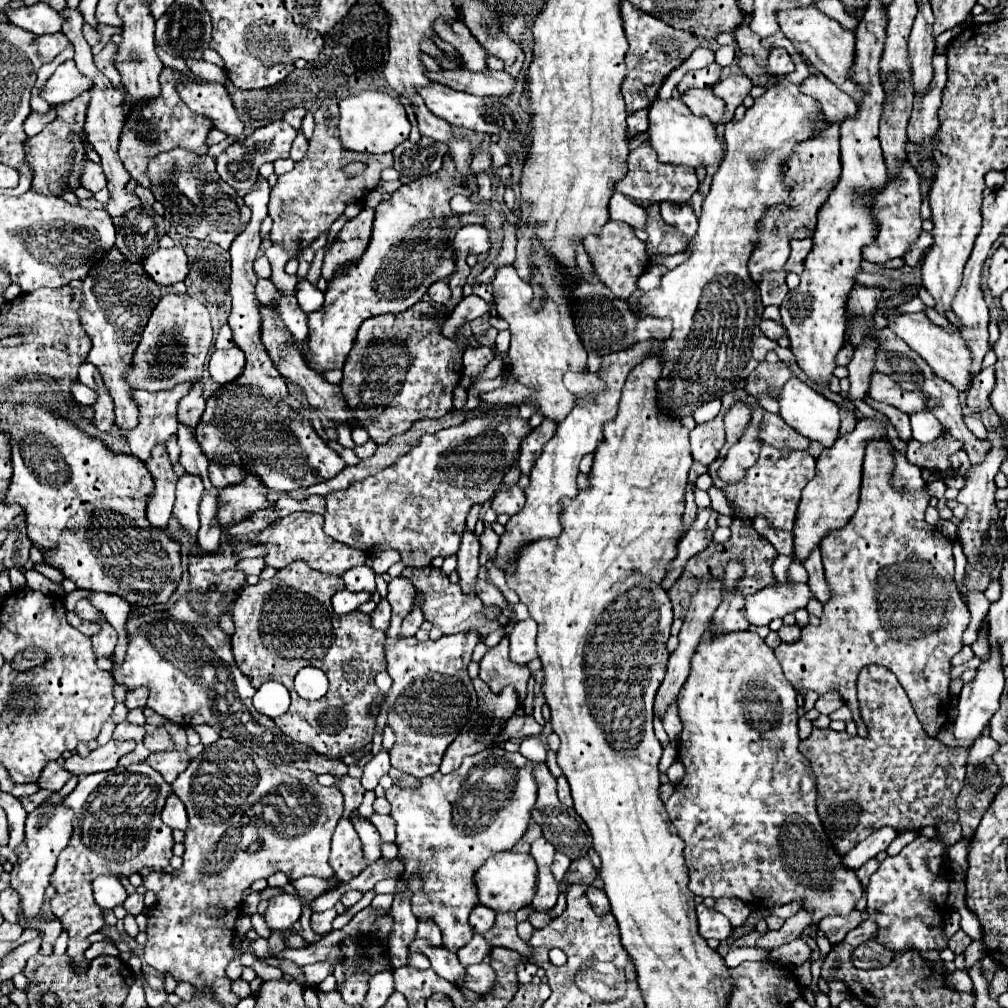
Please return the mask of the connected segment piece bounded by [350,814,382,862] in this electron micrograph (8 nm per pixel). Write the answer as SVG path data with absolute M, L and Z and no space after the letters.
M352 814L350 820L352 826L356 828L360 840L362 840L364 856L366 856L370 862L378 860L378 858L382 856L382 852L380 852L380 844L382 844L382 840L380 840L378 830L372 826L372 822L370 822L368 818L362 818L360 814Z

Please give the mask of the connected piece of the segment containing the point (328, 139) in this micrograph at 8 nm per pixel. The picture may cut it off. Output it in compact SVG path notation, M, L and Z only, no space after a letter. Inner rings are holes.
M316 126L314 136L310 140L310 148L306 158L294 166L292 172L278 178L270 194L270 216L274 220L272 226L272 244L282 246L288 252L306 250L322 232L326 232L338 216L342 216L344 208L352 202L360 202L370 190L380 182L380 172L394 164L392 154L360 154L342 150L336 128ZM348 162L364 162L366 170L358 176L344 176L342 166Z

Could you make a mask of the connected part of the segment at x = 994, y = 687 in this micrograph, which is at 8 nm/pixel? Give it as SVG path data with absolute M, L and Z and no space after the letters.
M990 646L990 652L986 660L978 666L974 680L964 684L960 692L960 702L958 702L958 718L954 724L954 734L958 740L976 740L982 730L986 728L988 720L994 716L994 712L1000 706L1000 696L1004 690L1004 674L1002 674L1002 654L998 646Z

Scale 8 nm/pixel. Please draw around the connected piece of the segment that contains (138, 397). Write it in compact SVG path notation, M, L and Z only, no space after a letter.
M182 382L180 386L174 386L172 390L162 390L162 392L148 392L148 390L134 390L134 400L140 408L140 424L138 428L130 432L122 432L122 436L128 440L132 454L140 458L142 462L150 458L150 450L156 444L166 442L172 434L178 430L178 402L192 390L194 382Z

